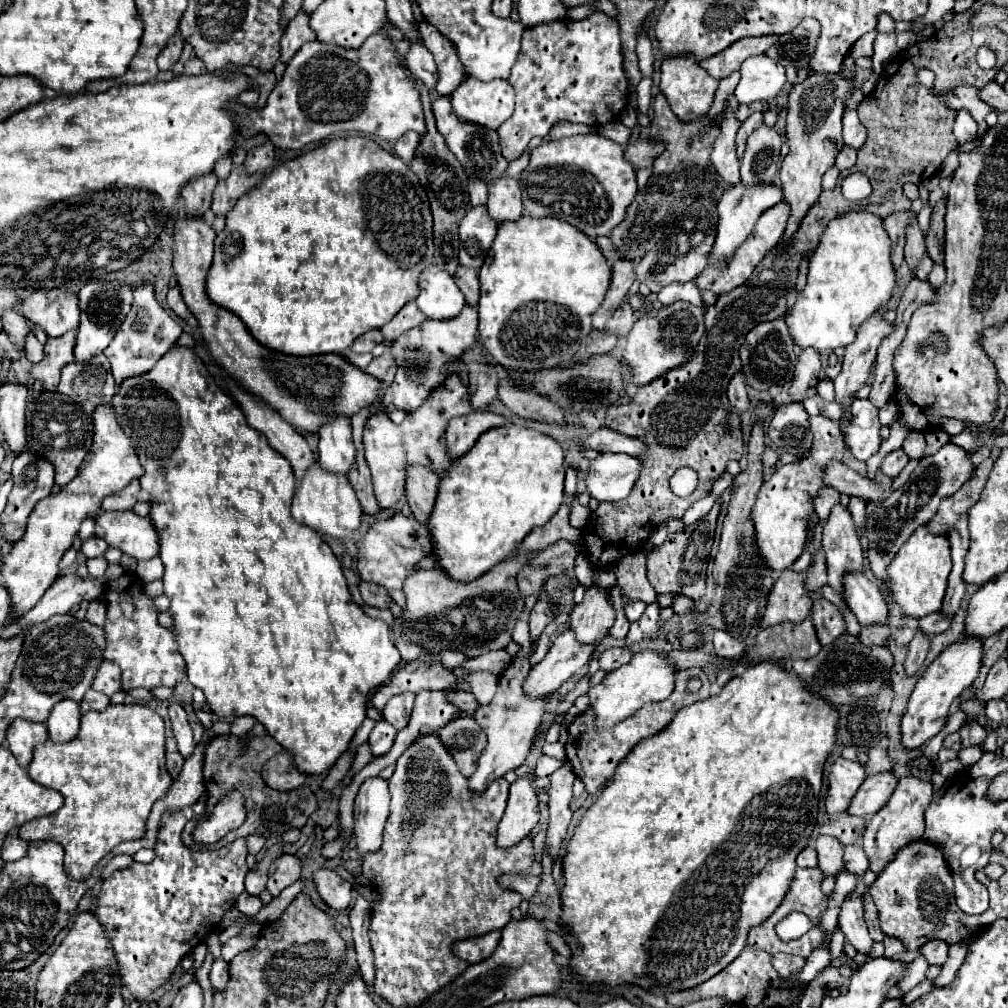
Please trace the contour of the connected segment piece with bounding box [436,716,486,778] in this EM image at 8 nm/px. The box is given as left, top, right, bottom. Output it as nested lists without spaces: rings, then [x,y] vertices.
[[[458,716],[446,726],[438,728],[436,734],[440,742],[450,750],[460,774],[468,778],[474,772],[478,754],[486,746],[484,730],[474,722],[472,716]]]

